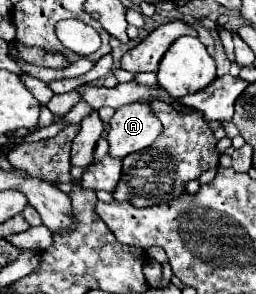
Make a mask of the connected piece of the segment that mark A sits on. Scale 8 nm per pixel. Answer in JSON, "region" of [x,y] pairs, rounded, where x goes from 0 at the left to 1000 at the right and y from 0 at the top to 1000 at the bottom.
{"region":[[[520,347],[449,374],[418,456],[426,524],[488,537],[598,490],[637,429],[574,347]]]}

